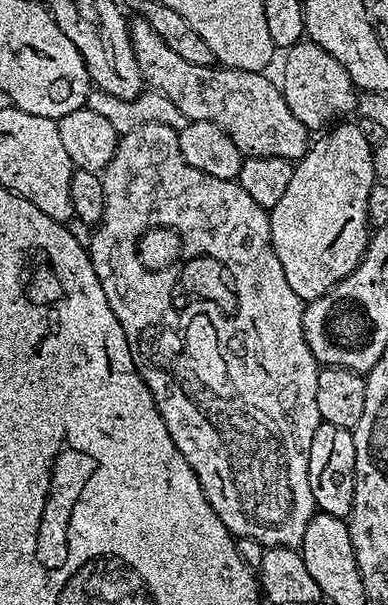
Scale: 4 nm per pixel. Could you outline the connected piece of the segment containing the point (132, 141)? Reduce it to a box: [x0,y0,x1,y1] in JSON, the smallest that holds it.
[88,122,322,550]

